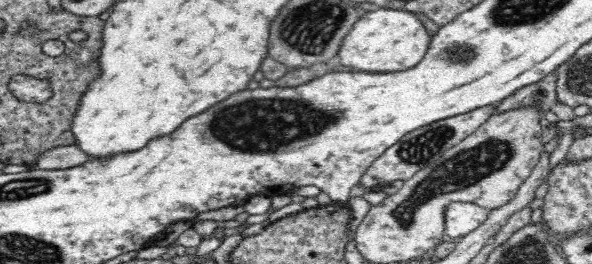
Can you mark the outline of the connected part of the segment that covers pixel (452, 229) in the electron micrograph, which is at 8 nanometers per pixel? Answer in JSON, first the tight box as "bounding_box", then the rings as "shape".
{"bounding_box":[444,202,490,238],"shape":[[[451,202],[445,206],[444,232],[451,238],[461,238],[473,232],[487,220],[490,210],[468,202]]]}

